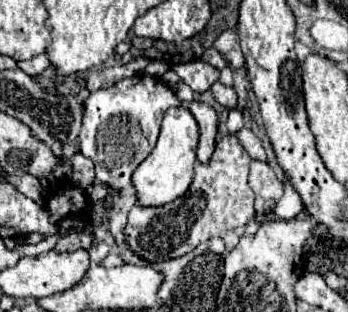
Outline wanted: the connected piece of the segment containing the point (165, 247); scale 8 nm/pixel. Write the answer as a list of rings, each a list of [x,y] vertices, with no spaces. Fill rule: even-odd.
[[[222,137],[216,143],[210,163],[196,163],[192,185],[184,195],[162,207],[132,207],[126,223],[126,237],[132,251],[152,263],[174,259],[190,253],[198,243],[206,243],[212,235],[224,237],[226,231],[254,219],[254,193],[248,187],[250,161],[250,155],[236,137]]]

